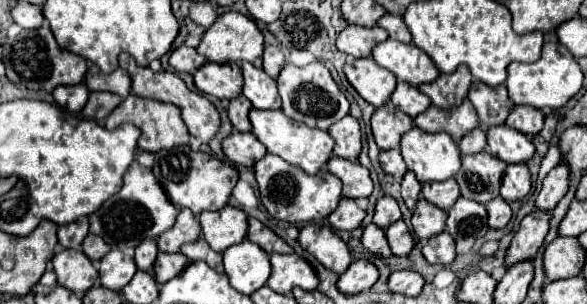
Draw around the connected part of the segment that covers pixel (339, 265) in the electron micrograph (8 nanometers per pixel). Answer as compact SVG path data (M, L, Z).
M305 225L299 233L299 245L309 251L319 263L335 273L343 273L351 265L351 253L343 239L329 227Z

